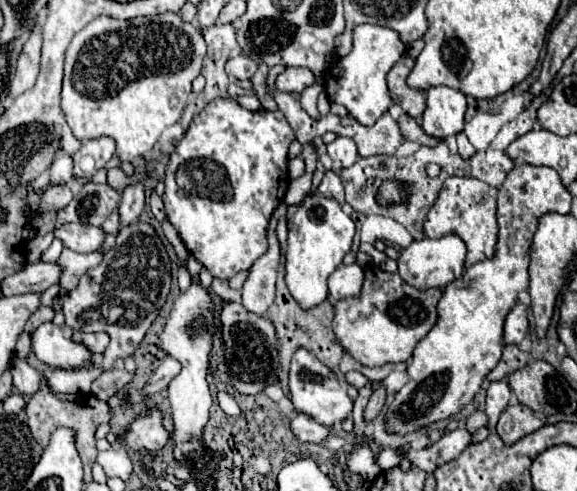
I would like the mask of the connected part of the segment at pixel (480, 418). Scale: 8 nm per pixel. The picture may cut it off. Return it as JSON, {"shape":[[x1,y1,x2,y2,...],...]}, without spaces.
{"shape":[[475,412,475,414,471,414,467,420,465,420,465,428,467,428,467,432,469,434,473,434,475,430,479,430,479,428,483,428,483,426,487,426,487,414,485,412]]}

